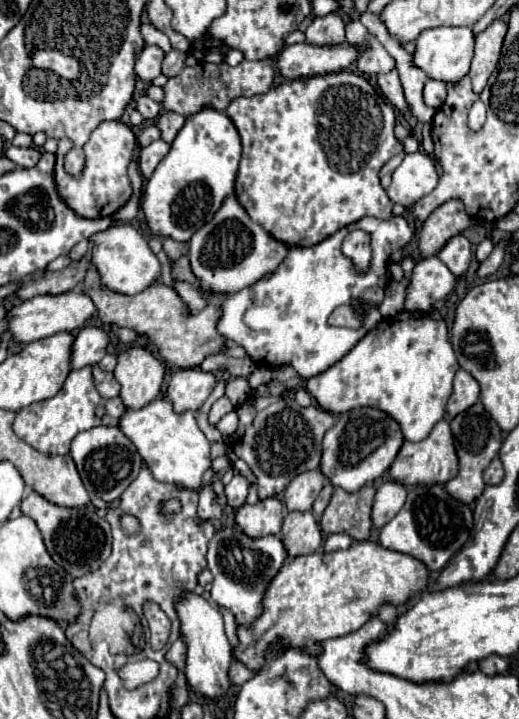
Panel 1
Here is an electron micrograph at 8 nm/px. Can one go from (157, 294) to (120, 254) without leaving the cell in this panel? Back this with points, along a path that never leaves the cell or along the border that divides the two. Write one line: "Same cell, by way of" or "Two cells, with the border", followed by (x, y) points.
Two cells, with the border (117, 291), (125, 295), (137, 295), (137, 293), (141, 293), (141, 291), (147, 290), (151, 285), (159, 282)

